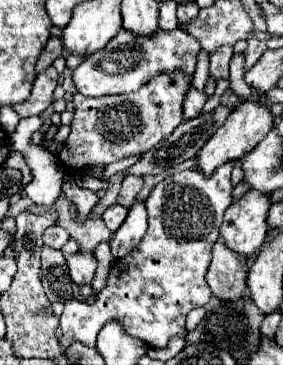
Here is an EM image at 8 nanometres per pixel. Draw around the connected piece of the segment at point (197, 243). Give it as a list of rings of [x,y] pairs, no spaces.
[[[233,162],[223,164],[211,178],[205,178],[199,170],[193,168],[193,170],[173,174],[153,188],[151,196],[145,202],[147,212],[149,212],[149,230],[145,232],[135,252],[113,262],[107,276],[107,286],[97,292],[97,298],[93,304],[85,308],[85,302],[79,302],[79,300],[65,302],[65,310],[61,314],[61,330],[63,330],[61,346],[63,348],[69,348],[73,342],[95,346],[99,330],[113,320],[119,322],[127,334],[143,340],[151,348],[163,348],[173,336],[187,332],[185,330],[187,314],[197,306],[205,306],[211,298],[211,288],[205,282],[205,274],[211,262],[211,246],[219,238],[223,212],[233,202],[231,170],[233,170]]]

